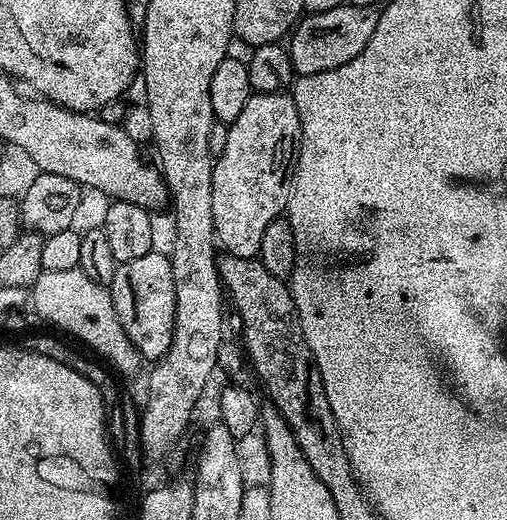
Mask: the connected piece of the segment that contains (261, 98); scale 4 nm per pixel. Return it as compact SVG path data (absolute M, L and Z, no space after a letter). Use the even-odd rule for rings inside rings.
M254 92L248 98L244 110L240 110L240 118L236 118L228 125L227 142L224 150L214 160L214 173L212 174L212 218L214 219L214 235L221 251L227 256L236 258L255 259L260 250L260 242L264 239L264 229L268 227L268 222L279 219L287 211L290 202L290 178L298 150L298 141L302 139L300 130L300 120L296 114L293 95L286 92Z

